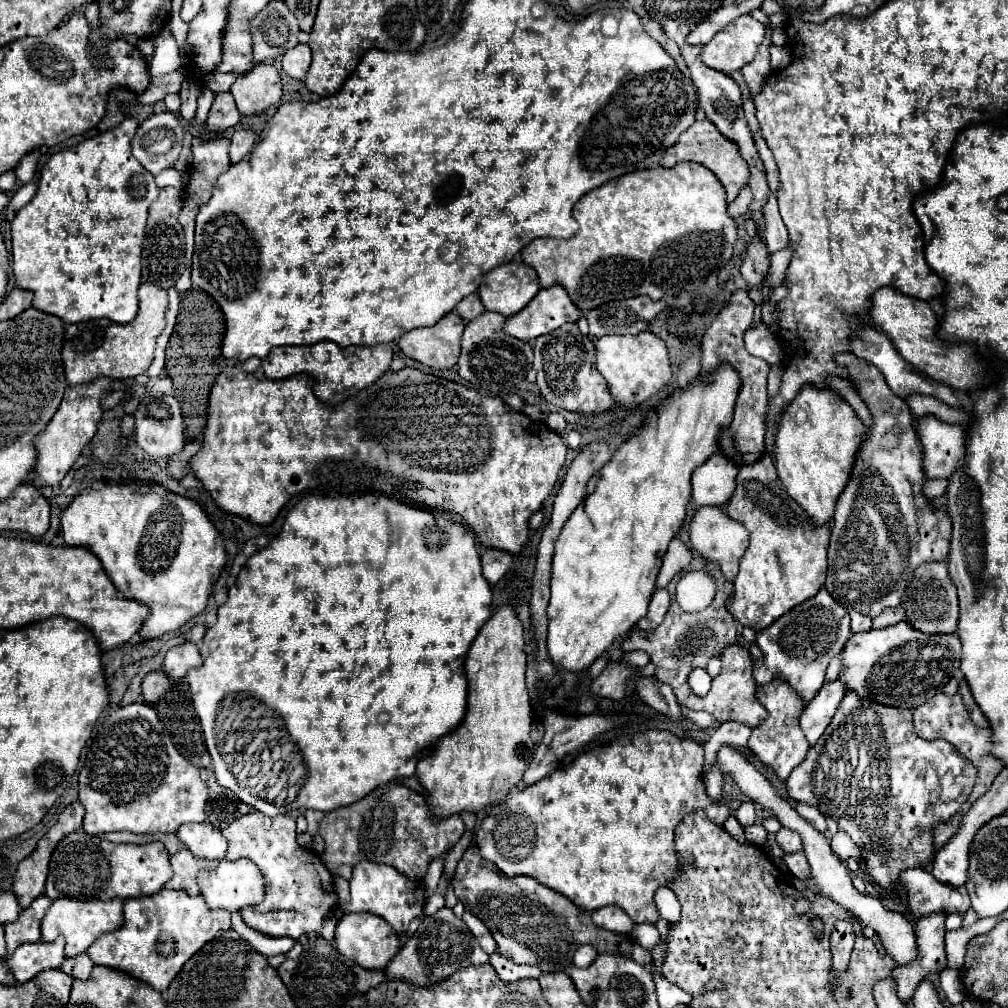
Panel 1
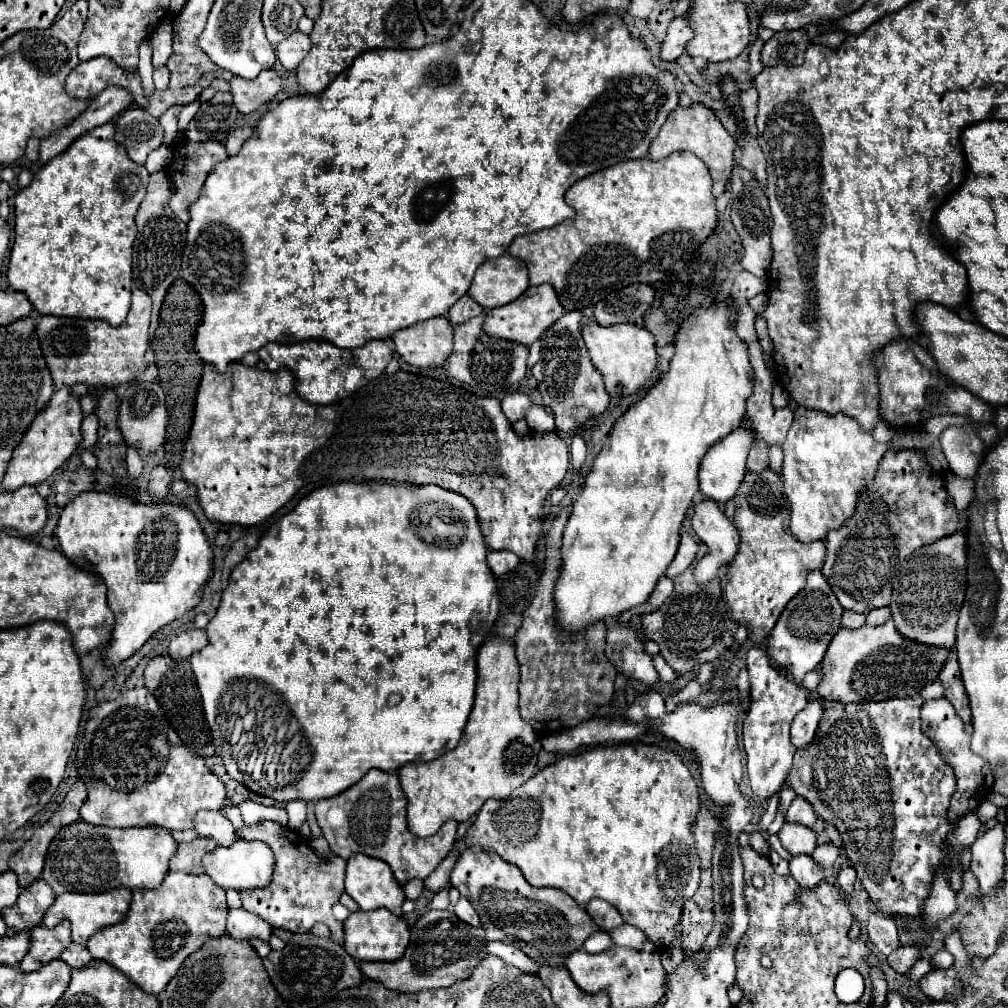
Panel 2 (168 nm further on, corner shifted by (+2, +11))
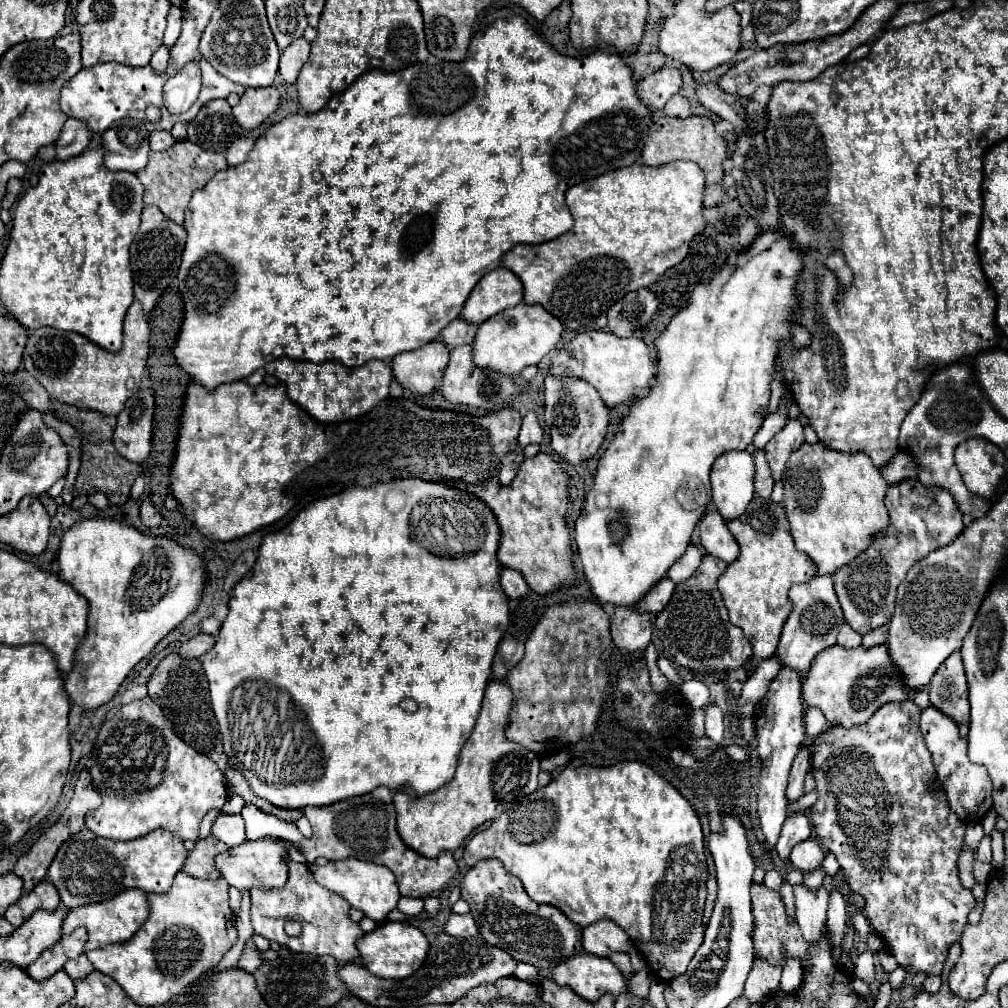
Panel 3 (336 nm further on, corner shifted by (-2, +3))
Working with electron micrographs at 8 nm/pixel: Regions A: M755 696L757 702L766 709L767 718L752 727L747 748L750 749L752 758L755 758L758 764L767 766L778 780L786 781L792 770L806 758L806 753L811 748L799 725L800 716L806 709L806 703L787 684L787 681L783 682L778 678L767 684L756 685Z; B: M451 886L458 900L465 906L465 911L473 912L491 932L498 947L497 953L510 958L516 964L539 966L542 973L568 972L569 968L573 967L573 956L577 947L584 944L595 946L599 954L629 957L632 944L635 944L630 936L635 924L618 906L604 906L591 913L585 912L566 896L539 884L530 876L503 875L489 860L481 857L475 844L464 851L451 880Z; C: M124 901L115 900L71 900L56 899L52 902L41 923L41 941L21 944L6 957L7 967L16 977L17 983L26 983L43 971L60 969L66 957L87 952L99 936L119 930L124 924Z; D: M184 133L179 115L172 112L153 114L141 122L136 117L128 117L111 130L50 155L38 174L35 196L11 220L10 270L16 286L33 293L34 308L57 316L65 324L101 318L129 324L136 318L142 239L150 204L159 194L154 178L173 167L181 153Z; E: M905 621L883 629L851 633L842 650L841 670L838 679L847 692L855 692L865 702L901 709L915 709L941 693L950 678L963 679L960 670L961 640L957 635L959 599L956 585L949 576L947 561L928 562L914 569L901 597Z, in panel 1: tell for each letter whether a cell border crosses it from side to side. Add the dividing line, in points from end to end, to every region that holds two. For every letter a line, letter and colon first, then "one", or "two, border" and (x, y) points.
A: one
B: two, border (591, 913), (590, 919), (600, 927), (629, 935)
C: two, border (41, 941), (51, 941), (60, 935), (65, 940), (64, 948), (67, 956)
D: two, border (140, 122), (129, 142), (131, 154), (147, 171), (155, 176)
E: two, border (904, 621), (916, 630), (927, 634), (956, 633)

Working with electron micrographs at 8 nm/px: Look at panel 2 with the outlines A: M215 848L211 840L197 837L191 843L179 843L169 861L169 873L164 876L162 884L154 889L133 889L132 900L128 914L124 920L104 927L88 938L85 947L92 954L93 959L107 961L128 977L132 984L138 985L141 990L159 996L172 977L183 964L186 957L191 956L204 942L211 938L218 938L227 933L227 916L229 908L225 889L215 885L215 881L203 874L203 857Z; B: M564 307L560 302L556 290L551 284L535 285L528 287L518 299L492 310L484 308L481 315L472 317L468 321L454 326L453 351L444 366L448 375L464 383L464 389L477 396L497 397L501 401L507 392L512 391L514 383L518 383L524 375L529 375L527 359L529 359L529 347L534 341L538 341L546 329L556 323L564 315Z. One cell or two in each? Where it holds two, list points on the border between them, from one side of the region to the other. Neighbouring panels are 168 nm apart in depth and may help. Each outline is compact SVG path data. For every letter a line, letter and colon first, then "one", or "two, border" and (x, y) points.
A: two, border (169, 872), (180, 871), (202, 874)
B: two, border (490, 310), (483, 320), (482, 326), (485, 332), (491, 336), (514, 340), (527, 346)

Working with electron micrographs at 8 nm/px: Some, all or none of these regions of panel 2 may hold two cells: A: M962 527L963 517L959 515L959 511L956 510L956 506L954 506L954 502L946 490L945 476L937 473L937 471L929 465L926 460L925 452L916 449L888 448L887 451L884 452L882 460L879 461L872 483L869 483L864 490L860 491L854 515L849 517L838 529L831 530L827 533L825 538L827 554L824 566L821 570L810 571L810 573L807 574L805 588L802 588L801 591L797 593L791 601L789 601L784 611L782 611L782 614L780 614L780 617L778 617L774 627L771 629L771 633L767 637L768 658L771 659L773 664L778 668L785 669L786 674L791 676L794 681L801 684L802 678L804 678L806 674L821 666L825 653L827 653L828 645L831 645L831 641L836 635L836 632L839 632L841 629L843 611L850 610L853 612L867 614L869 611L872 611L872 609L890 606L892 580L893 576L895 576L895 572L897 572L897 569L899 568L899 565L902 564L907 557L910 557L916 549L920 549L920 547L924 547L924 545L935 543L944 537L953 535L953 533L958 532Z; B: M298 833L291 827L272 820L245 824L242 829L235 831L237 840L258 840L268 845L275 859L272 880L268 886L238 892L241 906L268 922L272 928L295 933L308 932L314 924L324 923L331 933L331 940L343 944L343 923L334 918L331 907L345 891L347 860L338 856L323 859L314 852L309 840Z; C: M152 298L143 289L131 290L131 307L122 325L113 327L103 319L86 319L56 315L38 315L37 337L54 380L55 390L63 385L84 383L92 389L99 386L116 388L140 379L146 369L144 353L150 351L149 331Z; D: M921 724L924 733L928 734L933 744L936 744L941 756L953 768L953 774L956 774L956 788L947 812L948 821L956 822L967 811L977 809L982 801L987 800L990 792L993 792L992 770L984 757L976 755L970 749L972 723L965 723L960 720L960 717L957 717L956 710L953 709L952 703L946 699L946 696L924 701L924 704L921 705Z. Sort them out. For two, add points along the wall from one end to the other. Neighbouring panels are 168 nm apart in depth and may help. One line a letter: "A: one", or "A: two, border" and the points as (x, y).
A: two, border (821, 570), (838, 604), (844, 610)
B: one
C: one
D: one

